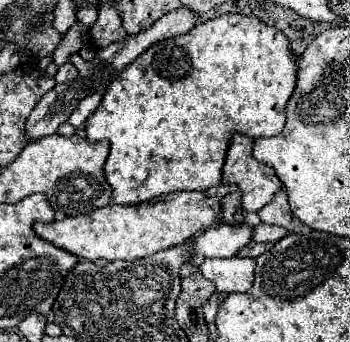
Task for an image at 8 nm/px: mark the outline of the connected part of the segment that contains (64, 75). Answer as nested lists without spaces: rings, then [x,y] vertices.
[[[66,62],[66,64],[62,64],[62,66],[58,68],[58,72],[56,72],[54,80],[56,80],[58,84],[64,84],[64,82],[68,82],[68,80],[74,80],[76,76],[78,76],[76,66],[74,66],[74,64],[70,64],[70,62]]]

